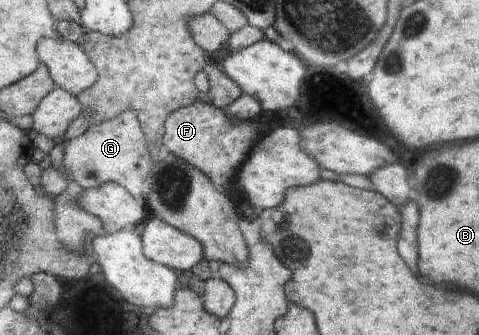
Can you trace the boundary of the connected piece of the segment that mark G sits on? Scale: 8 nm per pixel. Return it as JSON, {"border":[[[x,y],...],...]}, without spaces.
{"border":[[[131,109],[109,121],[90,124],[82,135],[63,142],[63,170],[81,189],[97,189],[103,184],[117,183],[139,200],[143,181],[151,169],[151,159],[142,124]]]}

